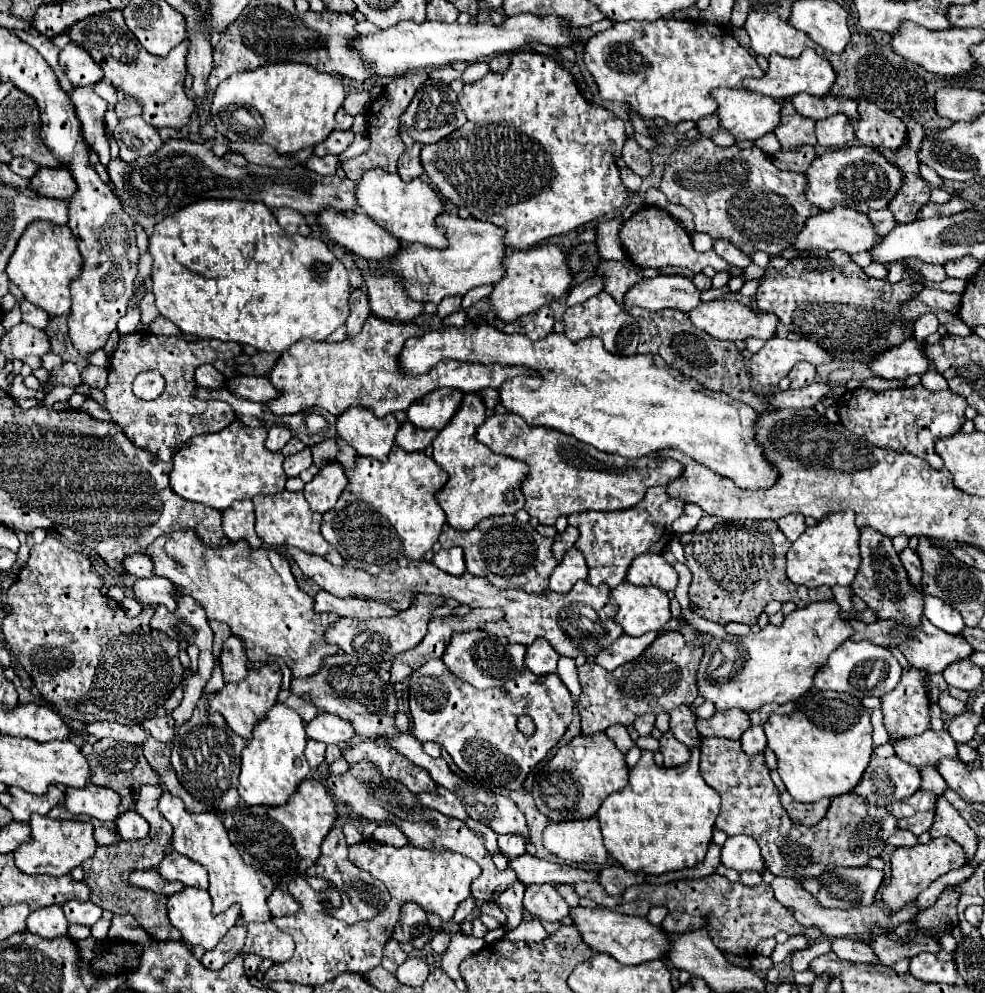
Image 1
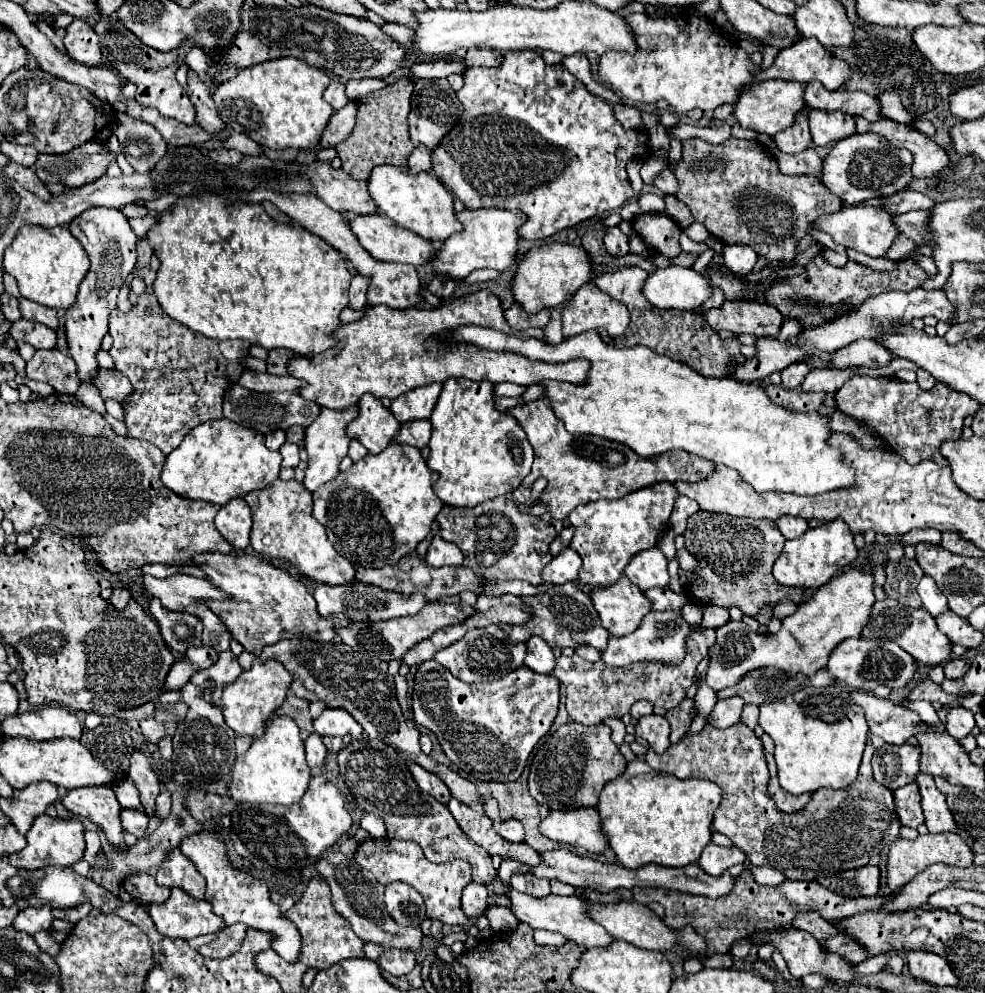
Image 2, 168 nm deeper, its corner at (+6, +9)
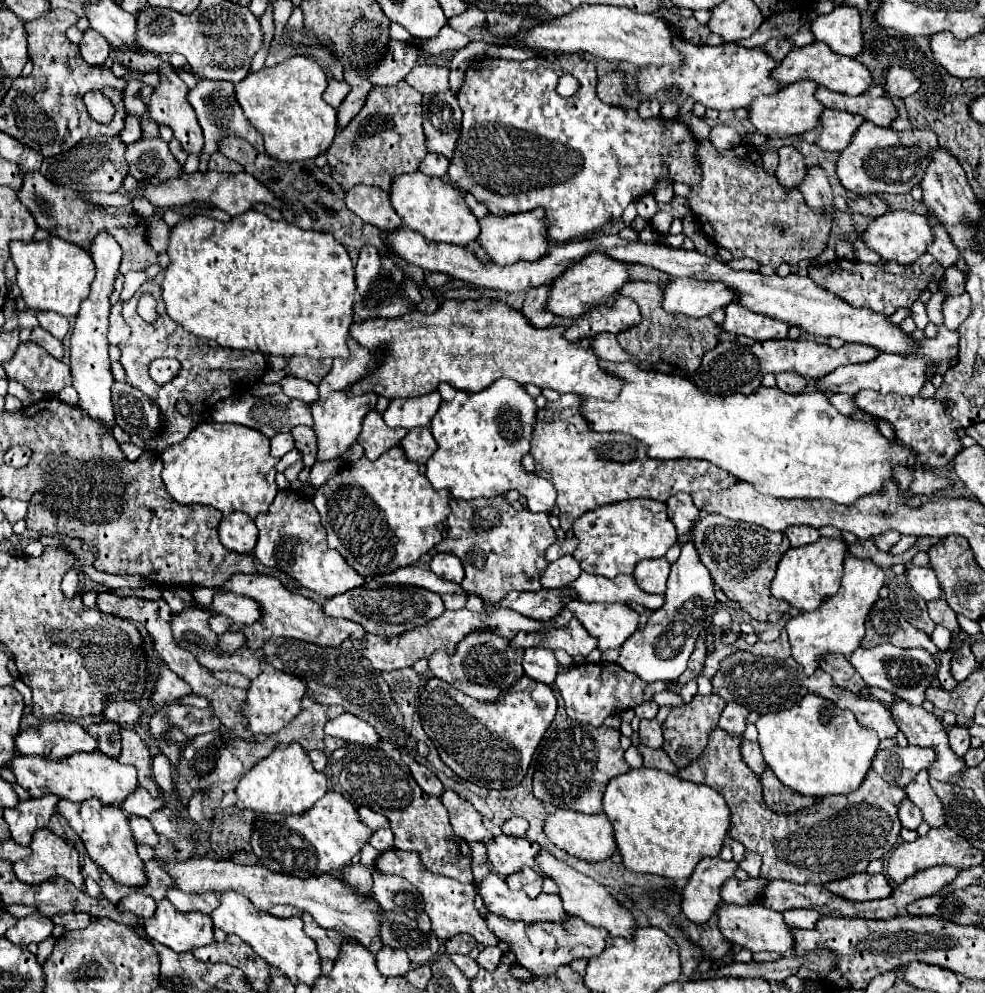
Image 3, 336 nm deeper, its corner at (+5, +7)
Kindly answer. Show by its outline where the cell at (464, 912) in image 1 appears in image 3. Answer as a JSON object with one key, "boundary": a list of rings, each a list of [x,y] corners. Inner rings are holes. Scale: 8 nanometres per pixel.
{"boundary":[[[487,915],[487,927],[509,945],[515,953],[515,961],[535,975],[551,977],[561,965],[569,965],[573,959],[593,959],[599,957],[605,949],[609,933],[601,927],[593,927],[575,915],[567,915],[563,923],[519,923],[509,921],[499,915]]]}

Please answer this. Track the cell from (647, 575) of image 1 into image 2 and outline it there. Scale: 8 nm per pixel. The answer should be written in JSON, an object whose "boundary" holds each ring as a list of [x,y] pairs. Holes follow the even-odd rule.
{"boundary":[[[658,547],[646,549],[644,553],[636,553],[630,559],[624,569],[624,575],[642,591],[648,591],[652,587],[666,587],[670,581],[668,559]]]}

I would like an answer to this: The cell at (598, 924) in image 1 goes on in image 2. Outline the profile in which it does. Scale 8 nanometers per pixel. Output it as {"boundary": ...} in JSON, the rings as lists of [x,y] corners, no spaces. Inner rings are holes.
{"boundary":[[[510,889],[510,899],[512,899],[512,913],[522,921],[528,923],[532,929],[544,929],[544,931],[552,931],[552,933],[560,933],[566,939],[578,943],[582,949],[592,949],[592,947],[606,947],[612,941],[616,941],[610,933],[606,933],[606,929],[596,923],[586,909],[586,901],[580,895],[572,895],[572,897],[560,897],[560,895],[548,895],[544,899],[536,899],[530,897],[526,893],[518,893],[514,889]]]}

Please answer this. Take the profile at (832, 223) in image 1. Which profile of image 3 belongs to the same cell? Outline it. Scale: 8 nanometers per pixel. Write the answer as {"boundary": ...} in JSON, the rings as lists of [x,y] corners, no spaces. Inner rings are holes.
{"boundary":[[[891,211],[877,217],[861,235],[861,241],[867,243],[873,251],[877,251],[887,261],[897,261],[899,265],[915,263],[933,243],[933,231],[925,215],[917,215],[911,211]]]}

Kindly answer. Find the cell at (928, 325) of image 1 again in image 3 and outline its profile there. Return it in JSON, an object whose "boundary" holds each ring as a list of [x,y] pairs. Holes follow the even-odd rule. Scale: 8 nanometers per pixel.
{"boundary":[[[915,301],[915,303],[911,305],[911,317],[913,317],[917,329],[923,329],[923,327],[929,323],[929,319],[927,319],[927,311],[925,311],[925,305],[923,305],[921,301]]]}

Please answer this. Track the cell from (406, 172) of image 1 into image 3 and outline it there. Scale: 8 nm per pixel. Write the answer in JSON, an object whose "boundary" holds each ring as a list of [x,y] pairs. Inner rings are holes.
{"boundary":[[[427,153],[427,157],[423,159],[423,163],[419,165],[419,171],[431,177],[443,177],[447,173],[449,167],[449,159],[443,155],[435,155],[435,153]]]}

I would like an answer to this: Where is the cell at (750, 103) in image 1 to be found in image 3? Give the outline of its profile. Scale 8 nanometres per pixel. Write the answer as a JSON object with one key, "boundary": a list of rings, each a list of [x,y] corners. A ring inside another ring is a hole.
{"boundary":[[[797,81],[797,83],[781,87],[779,93],[757,97],[749,107],[749,111],[751,111],[749,121],[757,127],[759,133],[763,133],[765,137],[771,137],[771,139],[787,139],[791,135],[801,135],[801,133],[813,131],[819,125],[819,117],[825,109],[823,103],[815,99],[817,87],[819,85],[815,81]]]}

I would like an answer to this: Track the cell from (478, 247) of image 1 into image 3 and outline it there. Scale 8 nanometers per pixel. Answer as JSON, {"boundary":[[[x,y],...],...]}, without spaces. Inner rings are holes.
{"boundary":[[[541,207],[527,211],[527,213],[515,213],[515,215],[505,215],[505,217],[495,217],[489,213],[483,219],[479,219],[479,225],[481,225],[479,243],[489,253],[489,259],[497,265],[513,265],[519,261],[537,261],[543,255],[547,255],[547,249],[549,249],[547,215],[545,215],[545,209]]]}

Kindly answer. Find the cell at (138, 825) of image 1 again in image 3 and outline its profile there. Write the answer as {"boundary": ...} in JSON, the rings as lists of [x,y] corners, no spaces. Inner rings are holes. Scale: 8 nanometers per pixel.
{"boundary":[[[131,817],[129,825],[131,825],[133,837],[137,839],[137,843],[145,843],[149,847],[155,847],[159,843],[159,835],[151,827],[149,819],[145,819],[145,817]]]}

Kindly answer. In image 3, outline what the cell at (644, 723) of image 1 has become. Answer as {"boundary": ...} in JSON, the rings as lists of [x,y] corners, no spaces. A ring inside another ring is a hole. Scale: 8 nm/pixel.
{"boundary":[[[645,701],[645,703],[641,703],[639,707],[635,707],[635,715],[637,715],[639,719],[655,719],[657,711],[659,711],[659,705],[653,703],[653,701]]]}

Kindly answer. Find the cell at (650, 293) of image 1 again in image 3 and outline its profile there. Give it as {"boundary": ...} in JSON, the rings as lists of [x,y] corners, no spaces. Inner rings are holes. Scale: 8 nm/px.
{"boundary":[[[675,279],[665,289],[663,309],[671,313],[683,313],[689,317],[705,317],[715,309],[725,309],[737,301],[737,293],[719,281]]]}

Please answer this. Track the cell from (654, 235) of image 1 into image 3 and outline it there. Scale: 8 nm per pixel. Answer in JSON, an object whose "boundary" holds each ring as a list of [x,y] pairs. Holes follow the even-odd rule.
{"boundary":[[[659,211],[653,219],[651,219],[651,225],[661,233],[661,235],[667,235],[669,233],[669,227],[671,227],[671,221],[673,221],[673,215],[669,211]]]}

